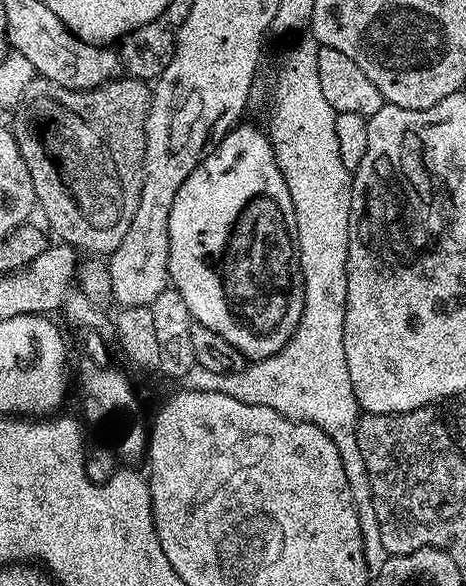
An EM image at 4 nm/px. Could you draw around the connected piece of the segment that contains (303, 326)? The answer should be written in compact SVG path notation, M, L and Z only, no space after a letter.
M304 36L304 38L284 56L283 63L279 66L279 75L275 78L275 99L271 102L271 130L269 129L271 144L275 148L275 159L281 168L281 172L285 176L285 180L289 184L289 196L293 196L293 208L295 209L295 240L299 243L299 263L301 264L301 272L303 273L303 311L301 312L301 320L297 324L293 336L285 344L285 348L281 348L281 352L277 352L268 358L252 361L246 368L233 370L229 374L213 372L213 368L205 368L204 366L196 364L193 368L189 368L189 372L185 372L185 376L181 380L181 386L184 390L196 390L197 392L221 392L225 396L233 396L233 400L241 400L241 404L257 404L261 408L273 408L273 412L277 412L281 416L291 419L292 422L307 422L311 426L321 428L321 432L328 434L333 440L333 444L337 444L337 452L341 456L341 464L345 468L345 480L349 480L349 492L353 496L354 507L357 508L357 520L361 524L361 536L363 537L365 560L367 561L368 567L377 568L381 564L385 564L385 560L389 555L384 542L381 540L381 524L377 524L377 508L373 505L373 488L369 484L369 468L365 468L365 459L361 456L361 447L357 445L357 424L361 417L361 411L357 404L357 400L353 396L353 384L349 380L349 364L345 364L347 245L349 244L349 212L351 211L351 180L353 174L352 171L345 168L345 164L341 164L341 152L337 148L335 109L331 107L329 100L325 100L324 94L321 93L321 80L317 73L319 47L319 43L316 42L314 38Z

